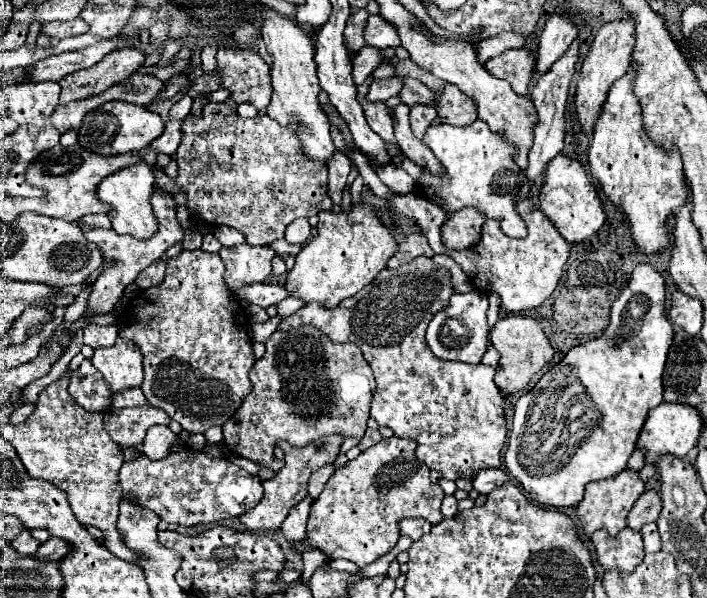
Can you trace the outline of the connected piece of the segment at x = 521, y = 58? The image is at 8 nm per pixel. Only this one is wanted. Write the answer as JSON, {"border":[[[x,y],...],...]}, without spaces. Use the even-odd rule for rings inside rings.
{"border":[[[517,48],[517,50],[505,50],[503,54],[485,62],[483,66],[491,76],[507,80],[517,94],[527,96],[533,64],[535,64],[533,52],[525,48]]]}

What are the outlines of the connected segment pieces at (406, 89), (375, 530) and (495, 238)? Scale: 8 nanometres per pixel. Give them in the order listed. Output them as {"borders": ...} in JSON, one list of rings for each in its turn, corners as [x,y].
{"borders":[[[[403,76],[401,82],[403,82],[403,88],[401,88],[401,92],[397,94],[397,96],[401,98],[401,102],[405,102],[407,106],[413,106],[413,104],[417,104],[417,102],[433,104],[435,94],[433,94],[423,82],[419,82],[419,80],[415,80],[415,78],[407,78],[407,76]]],[[[383,438],[375,446],[335,470],[321,496],[313,502],[305,540],[291,542],[293,550],[319,550],[329,560],[345,558],[359,568],[391,552],[397,544],[397,522],[401,518],[425,518],[439,524],[443,490],[429,480],[429,468],[415,458],[417,442],[405,438]]],[[[523,200],[517,210],[527,224],[525,238],[509,238],[501,232],[497,220],[487,220],[481,230],[481,240],[475,246],[449,252],[449,256],[469,276],[475,290],[495,292],[501,298],[501,310],[505,314],[519,314],[543,304],[557,288],[571,248],[571,244],[563,240],[549,218],[543,216],[531,200]]]]}

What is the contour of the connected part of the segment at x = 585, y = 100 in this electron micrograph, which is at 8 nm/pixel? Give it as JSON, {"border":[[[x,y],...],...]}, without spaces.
{"border":[[[627,18],[627,20],[613,20],[609,24],[605,24],[591,48],[589,48],[589,54],[585,56],[583,60],[583,66],[581,66],[581,74],[577,78],[577,94],[575,94],[575,106],[577,106],[577,118],[579,118],[579,124],[581,128],[585,130],[585,134],[591,138],[593,134],[593,126],[601,114],[601,106],[609,94],[609,86],[613,82],[617,82],[617,78],[623,78],[627,74],[627,66],[629,66],[629,54],[631,54],[631,48],[633,48],[633,40],[635,40],[635,34],[633,34],[633,22]]]}

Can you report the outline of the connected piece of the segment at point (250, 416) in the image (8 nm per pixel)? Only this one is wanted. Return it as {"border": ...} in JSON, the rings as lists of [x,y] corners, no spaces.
{"border":[[[301,326],[289,332],[273,332],[265,346],[265,356],[259,358],[249,372],[249,378],[253,380],[251,394],[243,400],[241,408],[223,424],[223,440],[229,448],[233,448],[237,456],[247,456],[277,473],[285,465],[284,461],[278,461],[274,456],[275,444],[279,440],[301,448],[307,446],[307,442],[315,442],[331,434],[341,434],[343,438],[361,438],[365,434],[369,420],[369,402],[375,392],[375,378],[355,344],[333,344],[315,326]]]}

